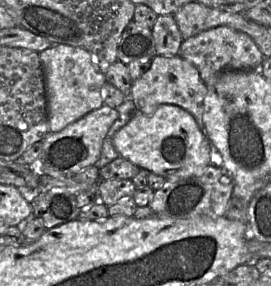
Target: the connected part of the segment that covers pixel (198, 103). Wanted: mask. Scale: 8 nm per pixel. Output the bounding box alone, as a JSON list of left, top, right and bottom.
[131,56,207,133]

